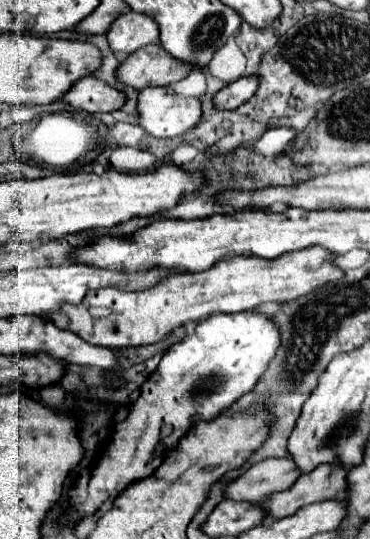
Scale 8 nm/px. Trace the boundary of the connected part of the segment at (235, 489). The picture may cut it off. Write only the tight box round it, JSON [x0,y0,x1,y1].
[225,457,301,503]

